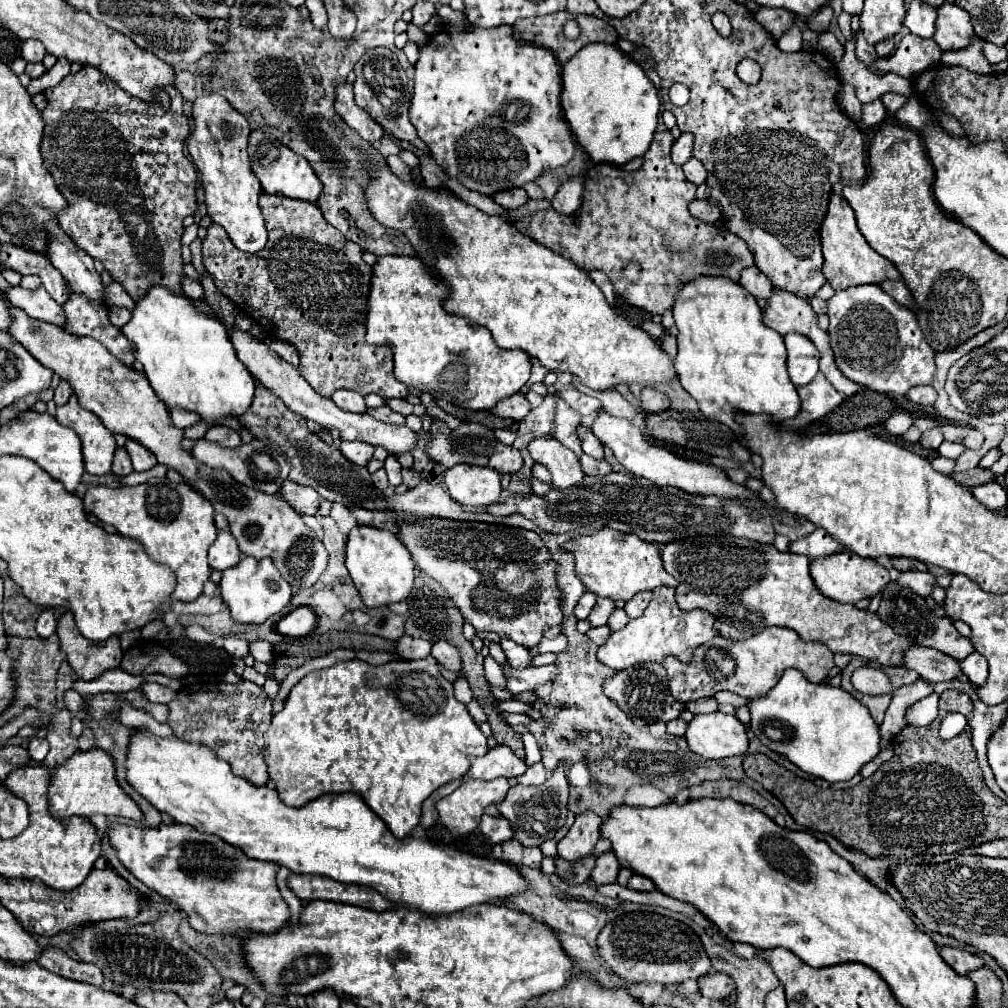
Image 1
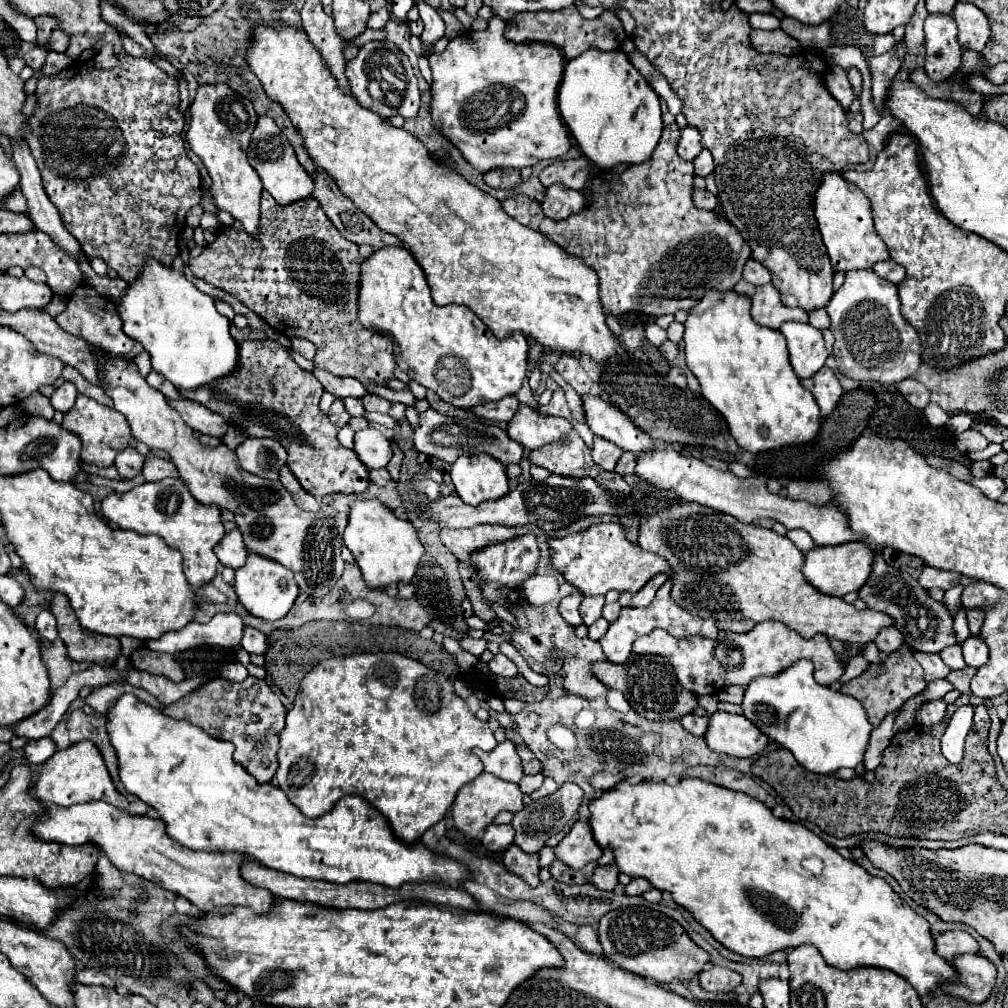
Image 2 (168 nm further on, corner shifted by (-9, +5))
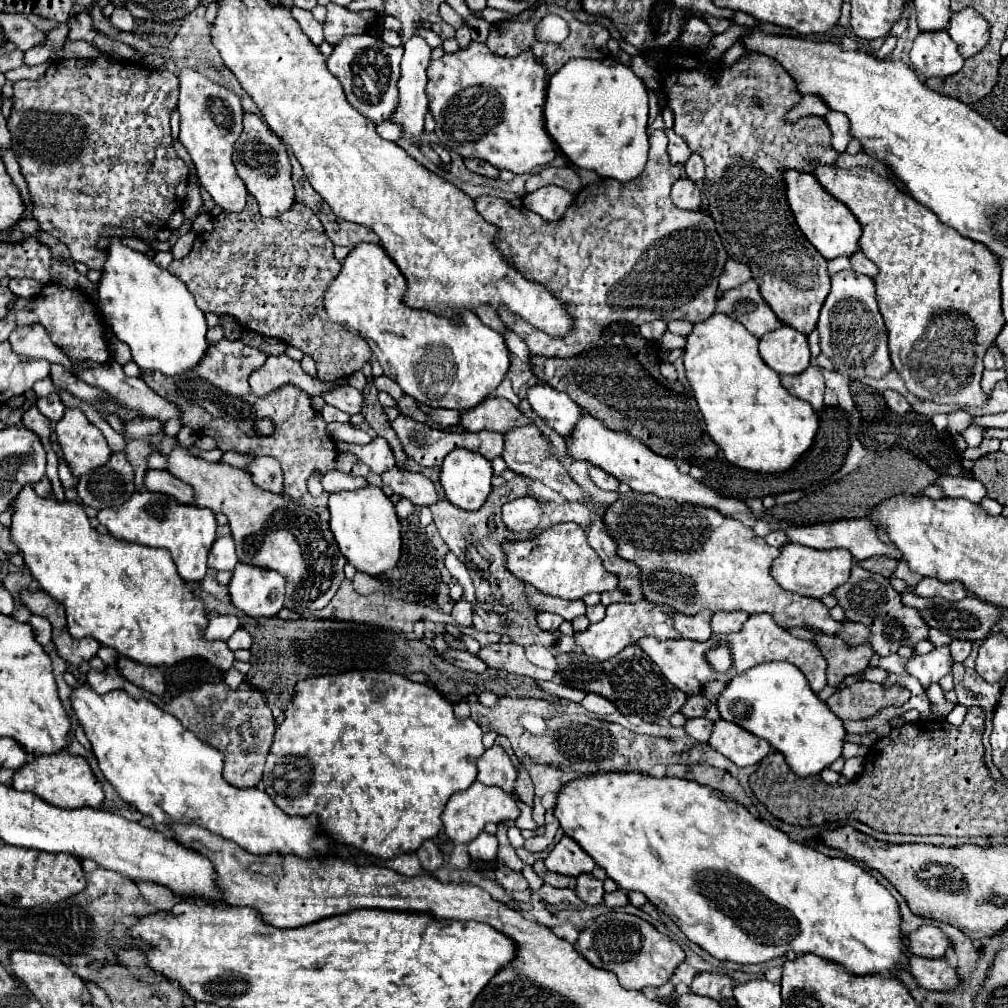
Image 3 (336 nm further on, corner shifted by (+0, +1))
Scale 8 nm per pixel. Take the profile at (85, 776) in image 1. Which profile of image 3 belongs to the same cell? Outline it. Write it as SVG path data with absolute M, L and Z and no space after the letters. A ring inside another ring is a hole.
M40 755L24 763L12 777L12 787L16 791L30 791L40 799L54 803L62 809L78 809L78 807L94 807L98 809L104 801L104 791L98 779L94 777L90 765L82 757L72 755Z

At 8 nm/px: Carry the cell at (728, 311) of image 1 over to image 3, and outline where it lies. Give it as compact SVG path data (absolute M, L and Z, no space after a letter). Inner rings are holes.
M716 313L702 323L694 325L694 331L686 337L684 367L698 401L698 407L706 421L706 431L712 441L720 447L724 457L742 469L758 473L784 473L796 465L800 455L810 449L816 429L818 415L804 399L790 395L778 379L778 373L770 369L758 355L758 337L750 335L738 321Z

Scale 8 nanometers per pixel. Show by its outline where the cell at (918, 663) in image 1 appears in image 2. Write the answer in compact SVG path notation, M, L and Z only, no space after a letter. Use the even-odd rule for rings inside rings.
M887 627L887 629L883 629L883 631L877 635L875 645L879 647L879 651L891 655L891 653L895 653L899 647L903 647L905 643L903 643L903 635L899 633L897 627Z

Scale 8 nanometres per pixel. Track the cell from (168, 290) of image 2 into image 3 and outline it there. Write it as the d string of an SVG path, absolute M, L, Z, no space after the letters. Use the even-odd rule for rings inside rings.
M118 237L108 239L106 269L102 269L98 281L98 295L104 321L118 341L130 347L132 361L140 369L176 375L200 363L208 349L208 325L194 295L178 277L160 269L148 255L124 245Z

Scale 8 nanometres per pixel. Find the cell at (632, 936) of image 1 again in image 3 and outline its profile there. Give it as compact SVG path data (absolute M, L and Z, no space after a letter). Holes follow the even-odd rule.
M614 911L596 917L592 927L582 929L576 947L580 947L580 953L594 967L616 973L620 985L626 989L642 989L648 985L660 987L670 981L676 965L684 961L684 951L678 947L678 943L658 933L644 919Z

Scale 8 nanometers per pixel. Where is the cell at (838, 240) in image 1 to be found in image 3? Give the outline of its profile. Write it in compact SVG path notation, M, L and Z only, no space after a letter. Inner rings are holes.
M788 169L784 179L786 179L786 199L790 205L790 211L798 223L798 227L806 235L806 239L824 255L824 259L834 259L838 255L850 257L852 253L856 253L860 249L858 247L860 223L854 219L852 211L844 203L834 199L814 179L812 173L800 173L800 171Z

